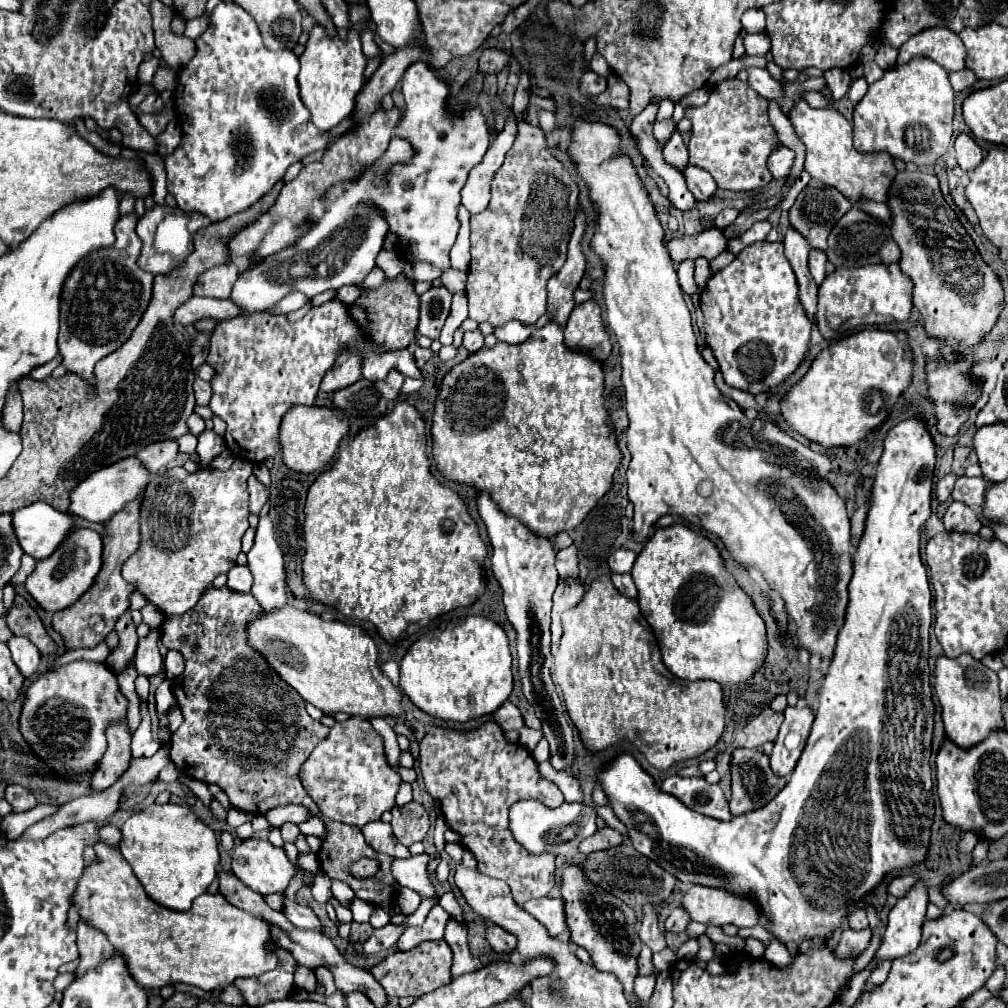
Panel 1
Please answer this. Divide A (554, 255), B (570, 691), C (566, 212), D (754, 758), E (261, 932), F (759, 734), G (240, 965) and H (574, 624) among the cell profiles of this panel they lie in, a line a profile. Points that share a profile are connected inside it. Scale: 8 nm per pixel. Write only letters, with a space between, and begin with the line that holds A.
A C
B H
D
E G
F

